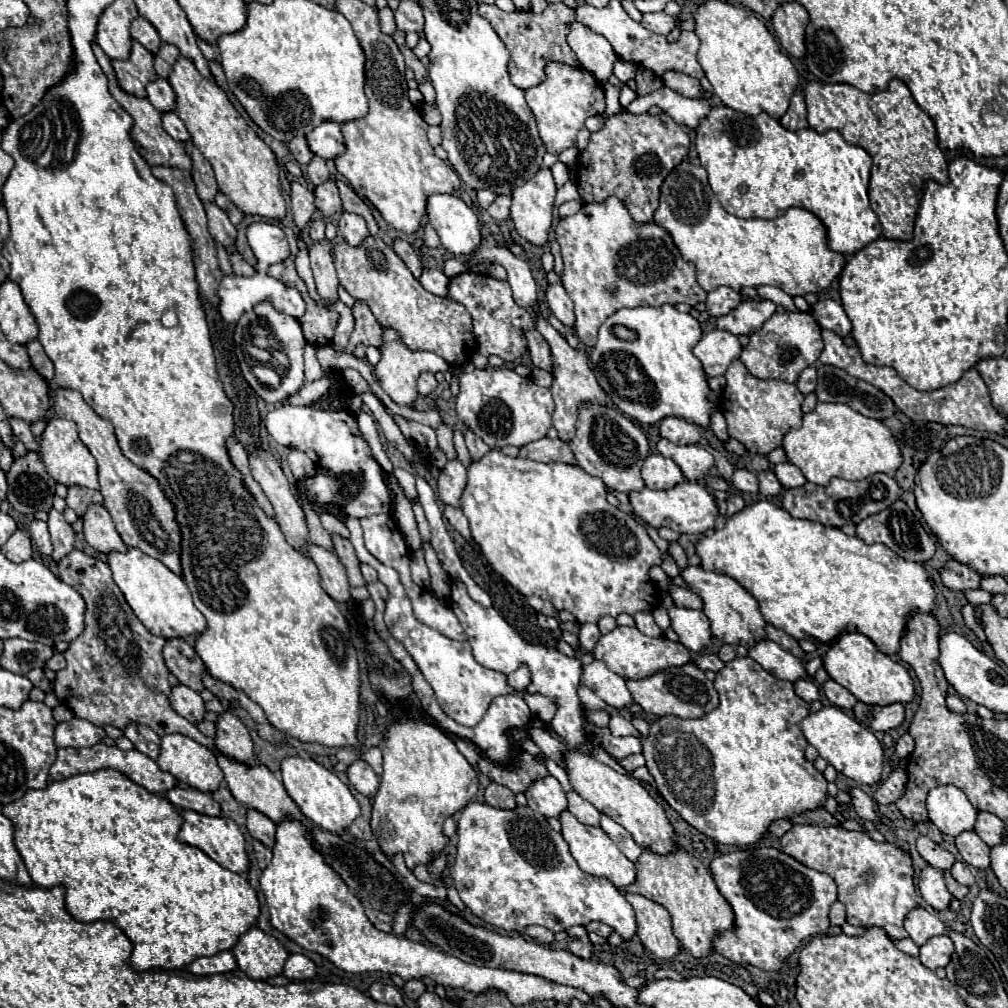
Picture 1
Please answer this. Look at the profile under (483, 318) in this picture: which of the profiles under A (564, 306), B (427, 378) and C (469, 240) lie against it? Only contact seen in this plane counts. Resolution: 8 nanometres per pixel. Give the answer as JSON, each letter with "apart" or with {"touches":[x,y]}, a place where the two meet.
{"A":"apart","B":"apart","C":"apart"}

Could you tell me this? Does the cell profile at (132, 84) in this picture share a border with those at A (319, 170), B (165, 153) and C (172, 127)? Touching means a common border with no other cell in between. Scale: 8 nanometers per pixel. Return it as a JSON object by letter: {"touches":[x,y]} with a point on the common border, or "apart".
{"A":"apart","B":{"touches":[121,87]},"C":"apart"}

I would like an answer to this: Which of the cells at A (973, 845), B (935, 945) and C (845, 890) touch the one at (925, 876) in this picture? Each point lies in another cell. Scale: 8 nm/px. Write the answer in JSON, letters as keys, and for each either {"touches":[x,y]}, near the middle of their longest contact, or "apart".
{"A":"apart","B":"apart","C":{"touches":[919,893]}}

